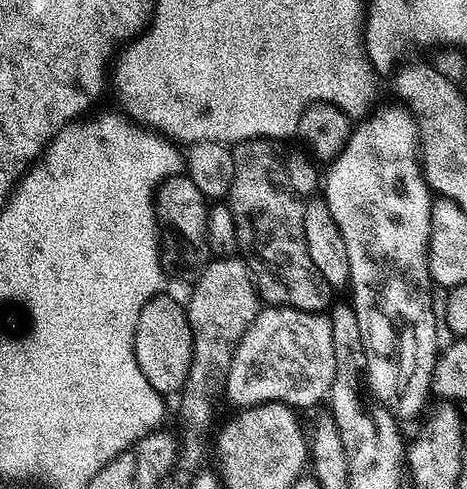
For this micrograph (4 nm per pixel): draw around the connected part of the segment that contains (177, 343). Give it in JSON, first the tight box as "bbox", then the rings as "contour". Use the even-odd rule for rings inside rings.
{"bbox":[135,293,193,397],"contour":[[[162,293],[147,301],[140,311],[136,325],[135,349],[136,361],[151,387],[163,397],[178,394],[184,390],[190,365],[193,360],[193,334],[191,333],[186,308],[167,293]]]}

